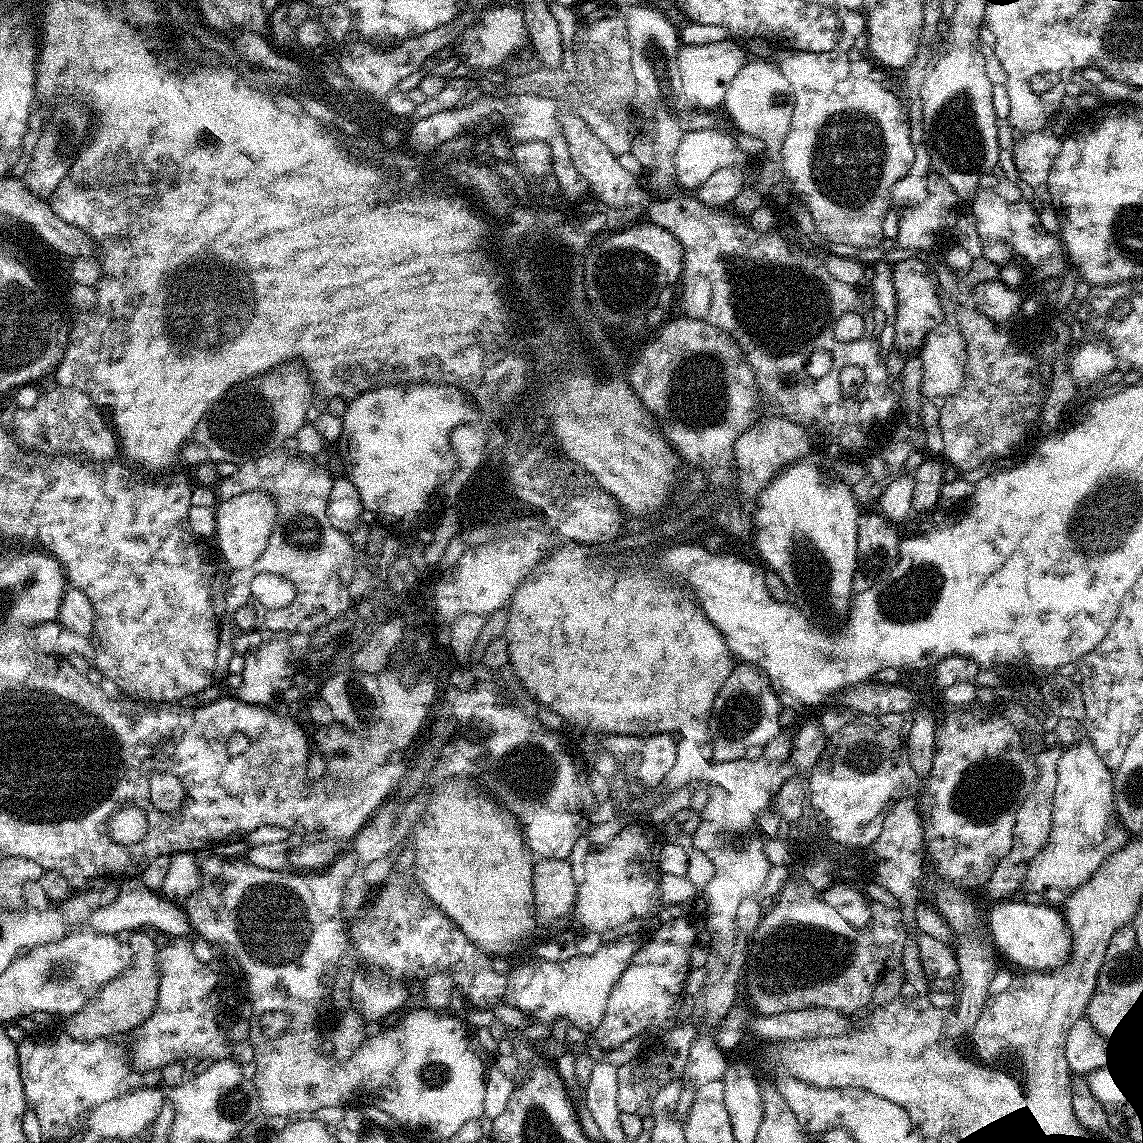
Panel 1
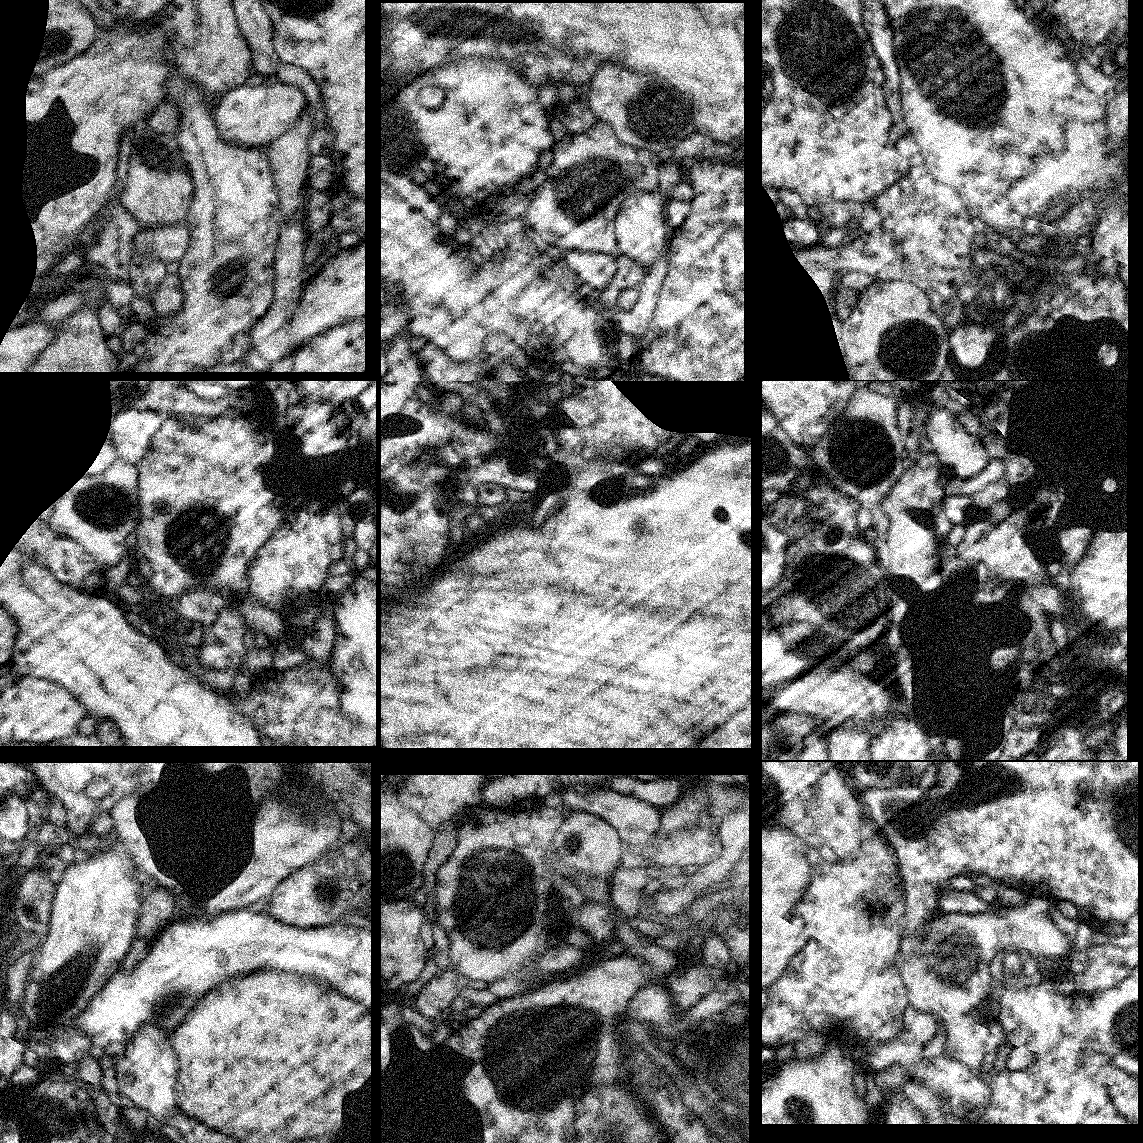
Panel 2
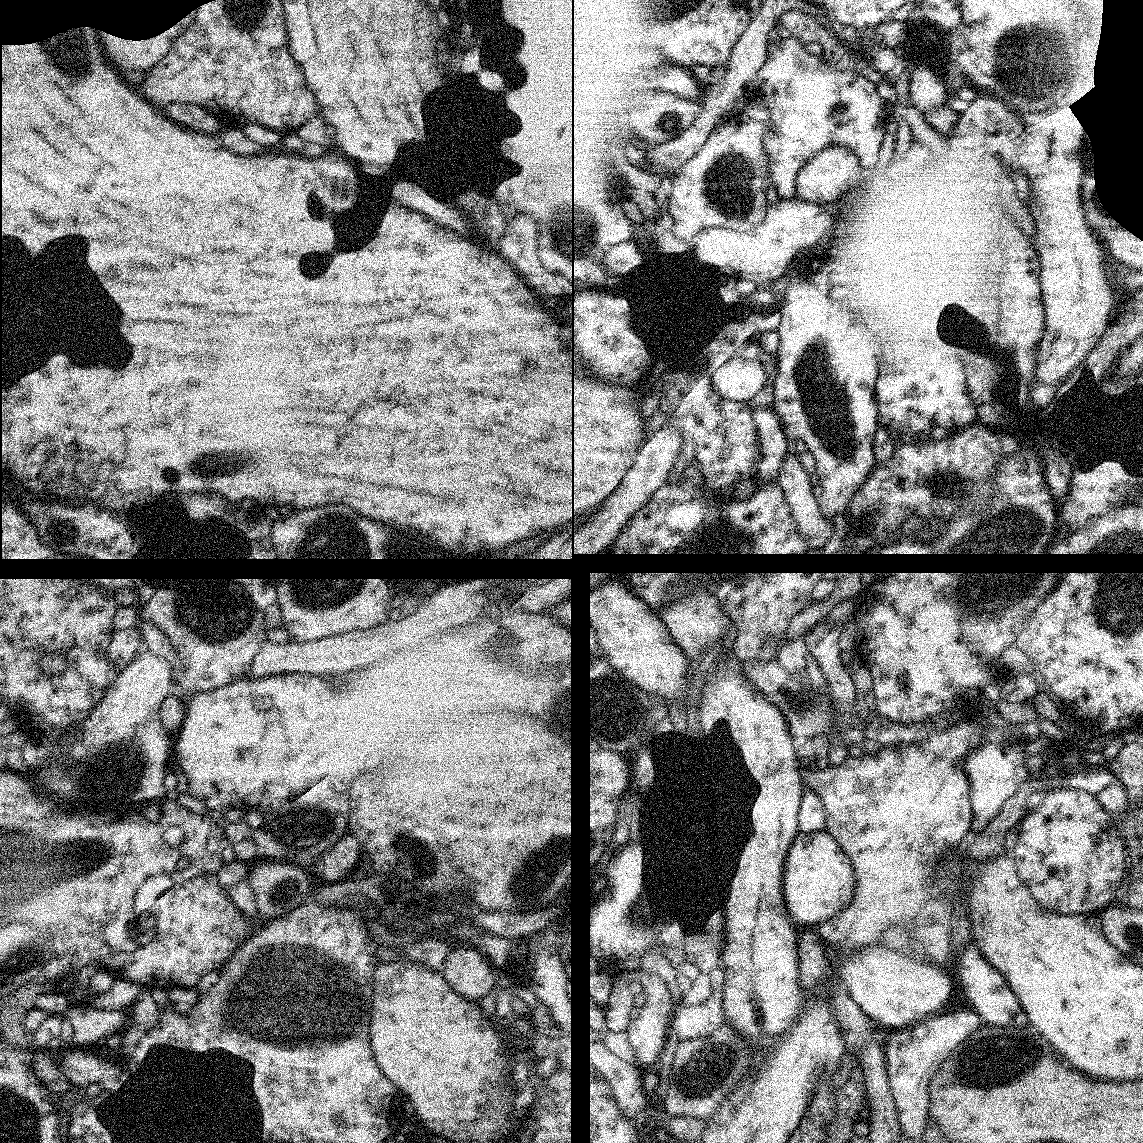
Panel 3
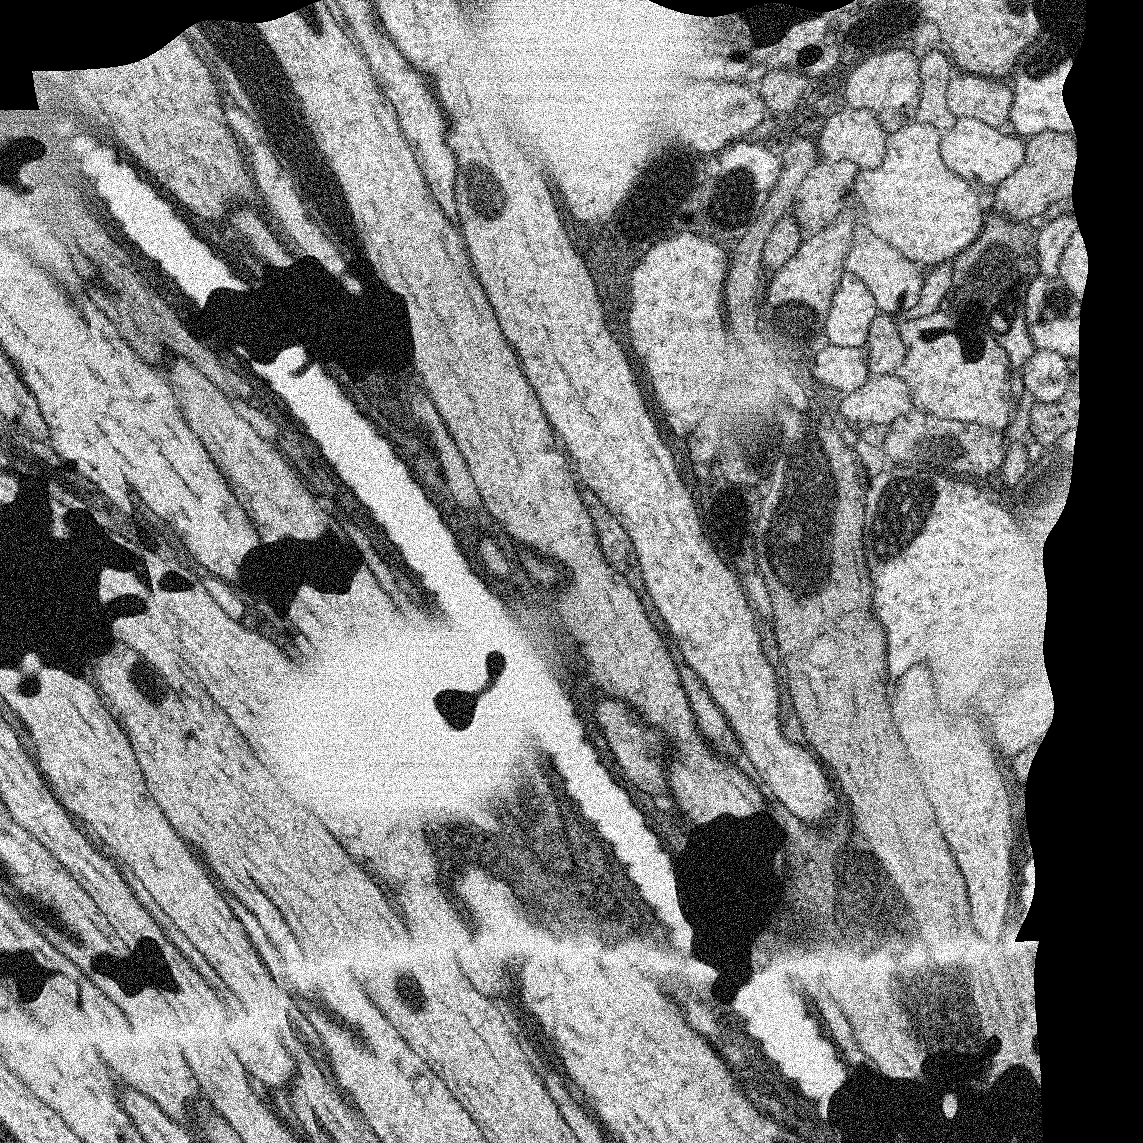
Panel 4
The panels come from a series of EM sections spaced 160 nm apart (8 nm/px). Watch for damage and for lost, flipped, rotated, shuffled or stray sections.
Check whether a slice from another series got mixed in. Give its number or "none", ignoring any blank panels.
4

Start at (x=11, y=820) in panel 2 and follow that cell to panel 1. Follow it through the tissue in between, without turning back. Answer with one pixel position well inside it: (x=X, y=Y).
(x=895, y=499)

